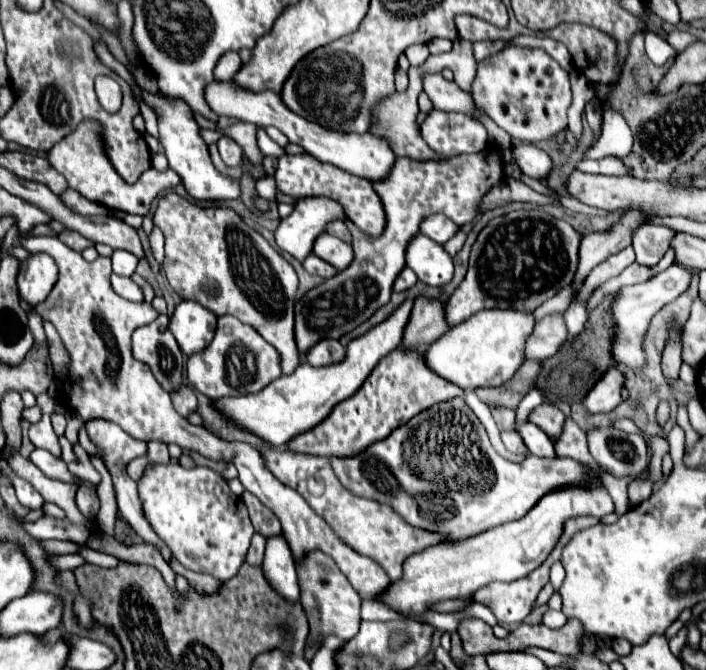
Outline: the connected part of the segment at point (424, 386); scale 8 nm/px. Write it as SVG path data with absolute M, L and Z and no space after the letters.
M396 348L394 352L390 352L386 358L378 362L374 372L364 380L364 384L350 398L336 404L332 412L318 426L294 436L286 444L286 448L292 452L326 456L326 458L356 456L364 452L370 444L388 438L398 426L406 424L418 412L438 402L452 400L456 396L462 396L462 390L456 384L430 372L424 366L424 360L420 354Z

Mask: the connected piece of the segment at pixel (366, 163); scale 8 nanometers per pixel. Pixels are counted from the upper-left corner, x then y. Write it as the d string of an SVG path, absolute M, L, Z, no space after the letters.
M212 82L212 84L208 84L206 102L218 116L238 118L244 122L252 122L260 128L274 126L280 132L284 132L292 144L302 146L308 154L312 154L320 162L328 162L332 166L338 166L354 176L360 176L360 178L366 178L372 182L380 182L382 178L388 178L388 174L396 162L396 154L386 138L380 138L372 132L364 132L364 134L338 132L338 130L324 128L316 122L310 122L306 118L300 118L298 114L292 114L284 106L282 98L276 92L248 92L244 88L238 88L232 82Z

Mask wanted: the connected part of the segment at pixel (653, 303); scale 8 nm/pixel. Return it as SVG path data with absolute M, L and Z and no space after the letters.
M672 264L668 270L660 272L658 276L634 284L634 286L622 286L618 294L614 296L610 304L610 314L614 320L614 336L612 336L612 358L616 364L622 364L630 370L642 370L646 366L646 352L644 352L644 340L650 326L650 320L654 314L666 304L672 302L676 296L680 296L690 284L690 272Z

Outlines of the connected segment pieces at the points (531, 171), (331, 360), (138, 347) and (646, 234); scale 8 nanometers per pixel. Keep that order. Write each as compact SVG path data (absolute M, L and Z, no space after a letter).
M514 142L514 148L500 150L500 154L502 154L504 162L508 162L510 158L516 158L516 162L524 170L524 174L538 182L546 180L554 172L554 162L550 160L550 156L546 156L546 152L536 148L534 144Z
M320 340L310 352L306 362L312 366L330 366L342 362L346 356L346 348L338 340Z
M159 316L150 328L136 329L132 335L134 356L148 364L164 390L176 390L182 386L184 356L170 334L169 317Z
M640 224L632 232L632 246L636 250L636 260L638 264L644 266L654 266L658 260L666 254L670 248L670 238L674 230L666 226L650 226L650 224Z

